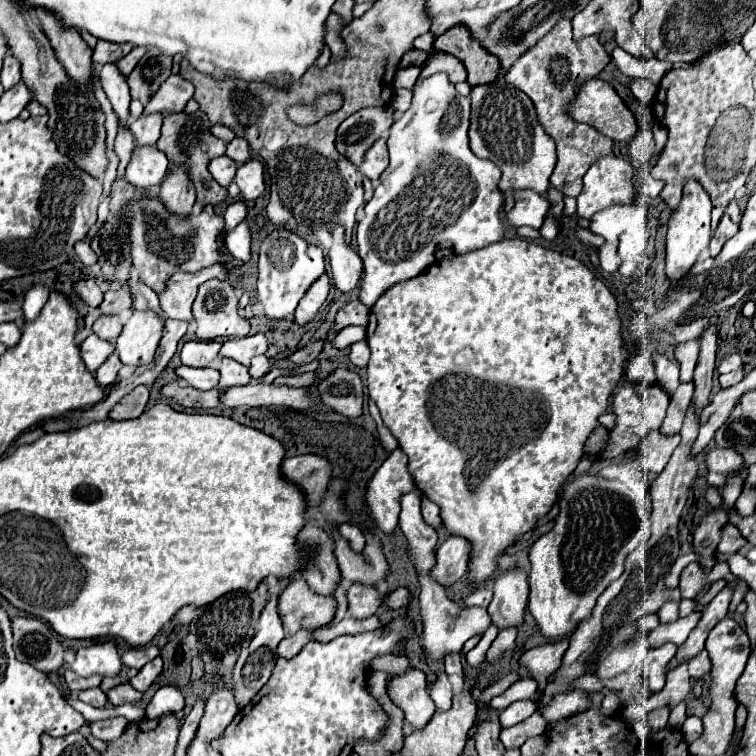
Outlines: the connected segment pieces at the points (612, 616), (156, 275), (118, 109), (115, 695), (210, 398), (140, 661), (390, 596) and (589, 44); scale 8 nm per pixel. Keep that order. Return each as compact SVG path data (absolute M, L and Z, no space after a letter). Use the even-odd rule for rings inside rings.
M689 407L687 417L683 421L683 429L681 429L681 443L675 449L671 461L667 463L667 467L659 473L659 477L653 481L651 485L651 501L653 501L653 515L651 515L651 539L641 545L639 549L635 549L633 553L627 555L627 563L625 563L625 571L623 575L611 583L607 587L607 591L603 591L603 595L599 595L597 599L597 607L591 615L591 619L587 619L587 623L579 623L579 627L573 631L571 639L569 639L569 649L563 655L563 663L561 667L553 673L553 681L545 687L543 691L543 699L539 701L537 711L507 729L501 729L501 741L505 745L505 749L519 749L529 737L541 735L547 729L547 721L541 715L541 709L547 707L551 703L551 699L557 693L563 691L573 691L573 683L577 677L585 675L585 673L593 673L595 663L601 663L603 659L607 659L607 655L619 647L621 643L627 643L635 637L637 633L637 621L649 613L657 613L661 609L661 605L669 603L669 601L681 601L681 591L679 587L671 589L665 585L665 577L669 575L681 543L679 543L679 521L681 521L681 513L685 509L689 491L693 481L697 479L699 473L699 463L697 457L691 455L691 447L697 439L697 431L699 431L699 423L695 419L695 411L693 407Z
M117 179L111 189L111 213L127 217L131 223L131 255L133 267L139 271L139 277L155 293L161 293L161 287L177 273L195 273L213 263L227 263L231 255L219 255L217 237L223 231L223 217L211 215L207 211L191 215L191 219L175 219L159 199L147 199L147 195L137 195L135 187L129 187L125 179Z
M107 63L107 65L103 65L99 77L101 77L101 85L107 93L107 99L111 101L111 107L119 117L119 123L125 125L127 115L129 115L131 97L129 97L129 87L127 87L123 73L119 71L119 67L115 63Z
M125 683L125 685L119 685L119 687L115 687L115 689L111 689L111 691L107 691L107 699L109 699L109 703L111 705L123 705L123 703L137 703L137 701L141 701L141 693L139 691L135 691L129 683Z
M171 381L167 383L161 393L165 397L173 397L177 399L177 403L181 403L183 407L195 407L195 409L201 409L201 407L217 407L219 403L219 395L221 395L223 389L211 389L211 391L197 391L193 387L179 387L177 381Z
M145 645L145 647L135 647L135 649L129 649L125 655L123 655L123 663L127 667L135 667L135 669L141 669L143 665L147 665L151 659L155 659L159 655L159 649L155 645Z
M395 589L391 593L385 593L383 595L383 605L387 609L399 609L399 607L405 607L409 601L409 593L405 589Z
M559 21L551 33L539 39L533 51L527 51L505 73L507 83L515 85L517 89L529 95L529 99L537 109L539 123L555 139L557 165L551 175L551 185L567 197L577 197L583 189L583 175L587 173L591 163L595 163L599 157L613 155L615 149L615 143L603 137L595 127L577 123L567 115L567 107L569 107L567 103L571 103L577 97L581 85L585 85L589 79L595 79L605 69L607 63L609 63L609 55L605 53L603 45L595 35L575 43L571 37L571 21Z

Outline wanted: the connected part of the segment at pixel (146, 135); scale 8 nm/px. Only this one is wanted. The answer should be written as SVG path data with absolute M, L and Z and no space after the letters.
M159 113L147 117L141 115L133 125L129 125L129 129L133 131L139 145L155 145L161 135L161 123L163 123L163 115Z

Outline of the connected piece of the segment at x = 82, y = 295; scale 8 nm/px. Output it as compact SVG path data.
M81 279L81 281L77 281L73 285L73 291L89 307L99 307L101 301L103 301L103 291L99 289L99 285L97 285L95 279Z

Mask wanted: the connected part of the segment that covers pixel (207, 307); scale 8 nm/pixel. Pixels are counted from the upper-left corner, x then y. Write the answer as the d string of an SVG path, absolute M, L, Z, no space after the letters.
M209 279L199 285L193 303L197 337L245 337L249 323L239 315L239 299L229 281Z

